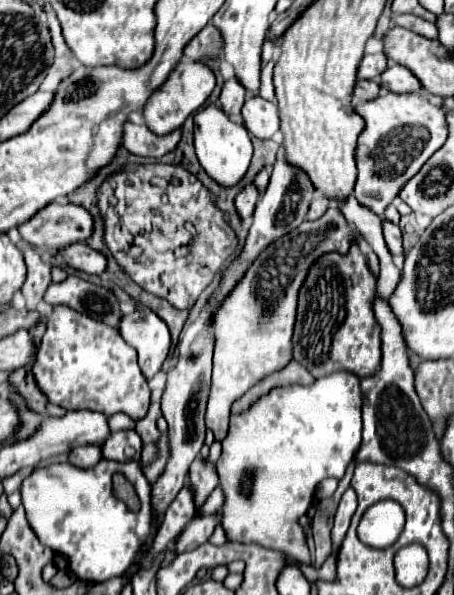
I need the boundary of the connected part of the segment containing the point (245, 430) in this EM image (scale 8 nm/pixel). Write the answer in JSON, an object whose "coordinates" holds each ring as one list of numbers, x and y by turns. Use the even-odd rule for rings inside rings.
{"coordinates":[[334,372,318,378,310,386,282,386,260,396,240,414,230,416,230,428,222,440,222,456,216,462,220,488,224,492,222,526,230,542,260,544,284,552,290,558,311,564,304,530,298,518,306,514,314,500,314,490,324,478,340,480,360,448,362,434,362,392,360,378,350,372]]}

